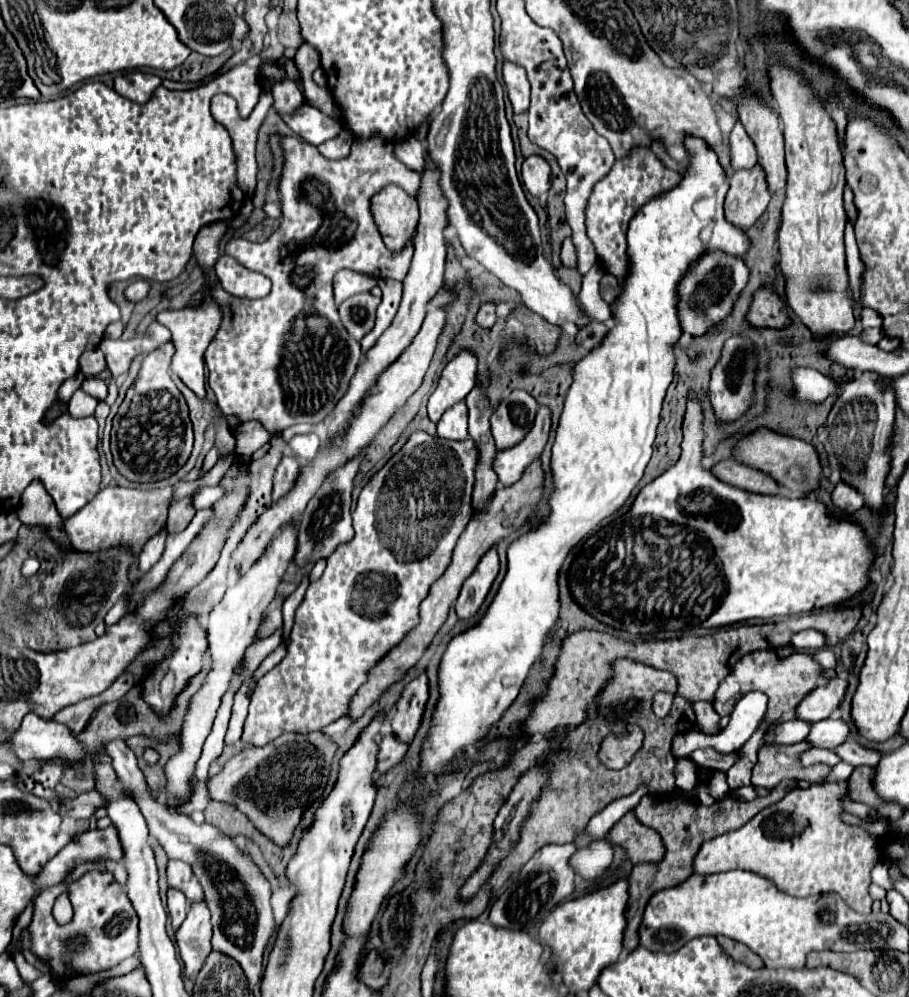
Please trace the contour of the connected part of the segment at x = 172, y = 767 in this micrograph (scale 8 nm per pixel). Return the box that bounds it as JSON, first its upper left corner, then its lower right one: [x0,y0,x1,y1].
[165,524,297,798]

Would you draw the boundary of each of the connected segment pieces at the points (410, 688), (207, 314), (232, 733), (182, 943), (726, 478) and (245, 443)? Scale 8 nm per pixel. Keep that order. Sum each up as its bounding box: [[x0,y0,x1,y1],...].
[[391,674,429,744],[157,294,223,398],[225,674,253,744],[177,900,211,976],[713,460,781,494],[235,422,271,458]]

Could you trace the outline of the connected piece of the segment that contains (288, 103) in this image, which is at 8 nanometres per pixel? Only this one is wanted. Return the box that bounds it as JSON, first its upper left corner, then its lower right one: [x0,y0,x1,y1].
[273,78,303,112]

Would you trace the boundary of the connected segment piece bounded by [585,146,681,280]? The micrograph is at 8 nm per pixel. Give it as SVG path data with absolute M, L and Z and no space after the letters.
M633 146L633 150L625 156L619 158L613 168L609 170L609 174L605 178L601 178L595 186L593 192L587 200L587 208L585 208L585 224L587 224L587 236L593 242L599 260L603 262L605 270L609 274L613 274L617 280L623 280L629 274L629 256L627 256L627 228L629 228L629 220L641 210L641 206L645 206L649 200L673 190L677 184L681 182L681 174L673 172L669 168L663 166L663 162L645 146Z

